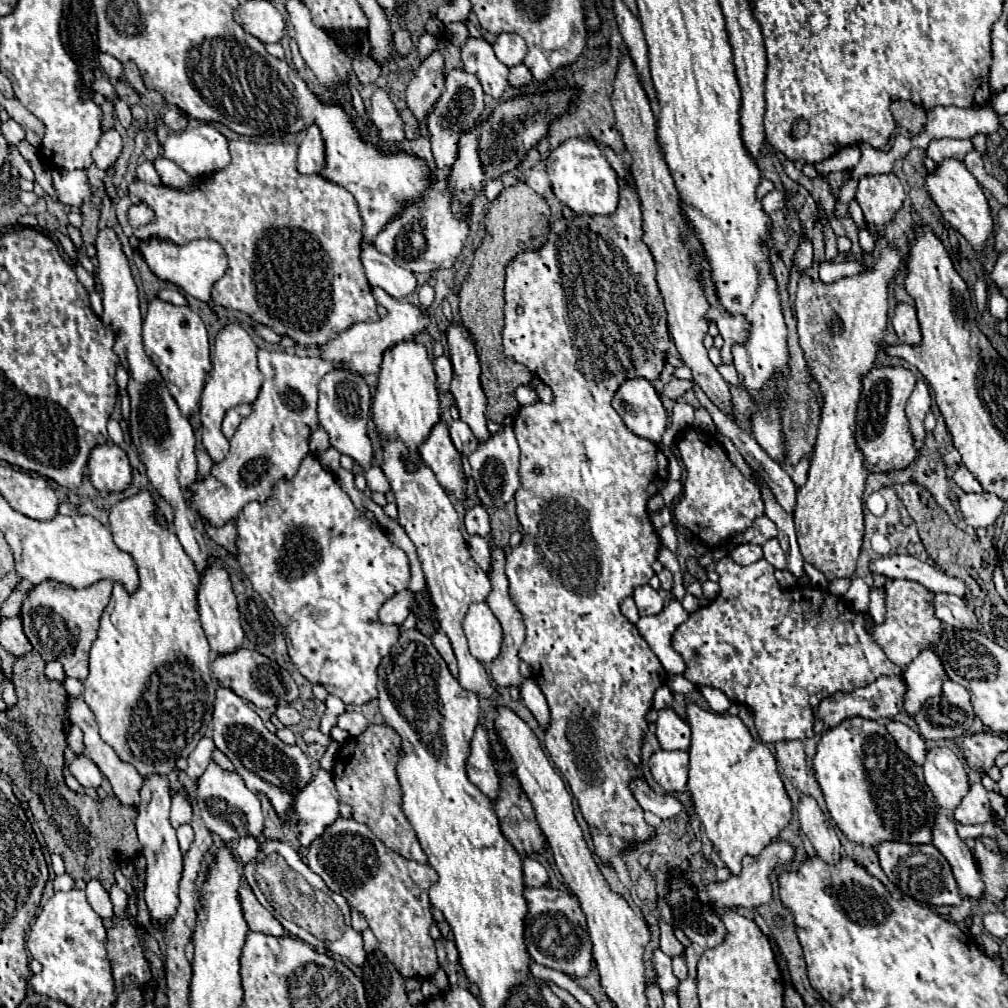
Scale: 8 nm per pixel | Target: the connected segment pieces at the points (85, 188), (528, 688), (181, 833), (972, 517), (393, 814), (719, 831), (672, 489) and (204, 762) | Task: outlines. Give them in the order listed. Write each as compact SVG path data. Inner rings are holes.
M56 168L52 170L54 188L62 204L68 206L82 206L84 202L90 202L92 192L88 184L88 176L84 170L64 170Z
M526 678L522 688L520 688L520 700L524 702L524 706L536 716L536 720L540 722L542 728L548 726L548 716L550 716L550 708L546 704L546 698L544 694L540 692L538 684L532 680L532 678Z
M182 824L180 828L176 828L176 836L178 836L178 842L180 842L180 850L186 852L194 840L194 832L192 832L192 826L190 824Z
M964 494L960 500L960 512L974 528L992 526L1004 510L1004 502L996 494Z
M370 724L364 734L348 738L336 754L334 784L340 800L352 808L352 818L366 824L390 850L398 852L408 860L426 864L424 850L412 830L408 818L402 812L400 782L396 776L396 764L400 760L400 736L388 724ZM340 764L346 772L340 772Z
M688 704L692 728L688 790L706 836L726 866L740 866L744 854L758 856L792 820L792 802L780 780L774 754L754 740L740 718Z
M668 480L666 484L664 484L664 488L660 490L660 494L662 494L662 498L664 498L664 504L672 510L674 508L674 500L680 496L680 492L682 492L682 484L680 482L672 482L672 480Z
M202 738L200 742L198 742L198 746L192 750L192 754L188 756L188 768L186 768L186 774L192 778L192 780L198 780L202 774L204 774L204 770L208 768L208 764L210 764L210 760L212 760L212 750L214 750L216 746L214 746L214 742L212 742L212 738Z

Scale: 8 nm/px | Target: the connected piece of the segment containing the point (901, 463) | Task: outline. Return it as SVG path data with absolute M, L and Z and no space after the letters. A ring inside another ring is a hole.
M904 366L874 368L862 382L862 396L858 404L858 434L856 446L864 454L864 464L872 472L890 472L906 468L916 460L914 438L908 428L906 402L916 386L916 374Z

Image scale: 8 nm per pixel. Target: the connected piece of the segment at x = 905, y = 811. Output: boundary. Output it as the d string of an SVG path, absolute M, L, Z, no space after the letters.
M850 718L836 728L828 728L818 742L814 774L834 824L850 842L870 848L888 840L932 842L932 826L938 814L934 794L924 782L922 768L896 746L882 722Z

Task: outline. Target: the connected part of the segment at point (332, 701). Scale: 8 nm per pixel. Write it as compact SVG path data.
M328 696L328 700L326 700L326 712L324 712L324 716L322 716L320 730L322 730L324 734L330 734L330 728L336 724L338 716L344 714L344 710L346 710L346 706L344 706L344 702L342 702L340 698Z

